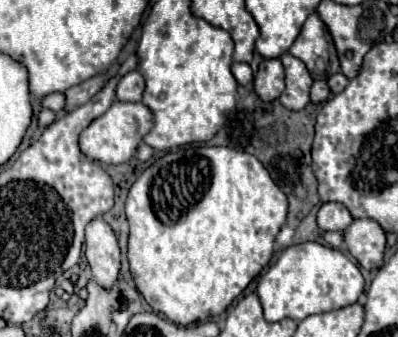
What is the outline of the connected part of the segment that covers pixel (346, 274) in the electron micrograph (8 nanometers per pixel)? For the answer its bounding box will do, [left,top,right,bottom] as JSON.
[256,241,364,321]

